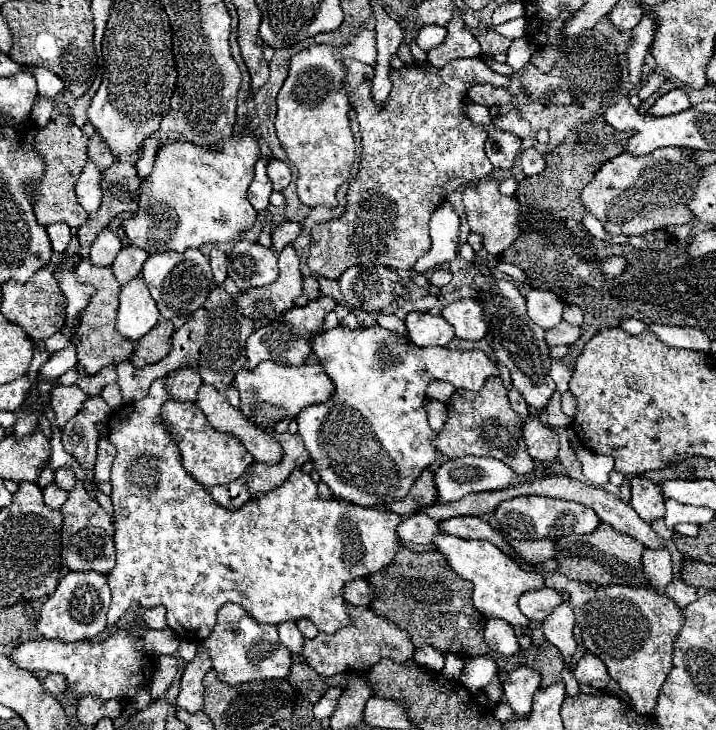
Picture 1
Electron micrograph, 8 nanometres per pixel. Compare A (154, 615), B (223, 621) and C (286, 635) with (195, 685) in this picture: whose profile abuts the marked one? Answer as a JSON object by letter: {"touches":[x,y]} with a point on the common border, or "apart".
{"A":"apart","B":{"touches":[208,656]},"C":"apart"}

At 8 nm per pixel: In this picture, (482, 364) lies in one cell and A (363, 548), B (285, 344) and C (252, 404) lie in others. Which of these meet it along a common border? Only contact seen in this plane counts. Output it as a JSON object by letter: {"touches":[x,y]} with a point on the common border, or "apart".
{"A":{"touches":[357,503]},"B":{"touches":[310,338]},"C":{"touches":[328,398]}}

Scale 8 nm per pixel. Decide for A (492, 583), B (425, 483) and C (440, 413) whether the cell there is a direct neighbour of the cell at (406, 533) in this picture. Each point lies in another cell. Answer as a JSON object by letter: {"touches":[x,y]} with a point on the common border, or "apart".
{"A":{"touches":[434,537]},"B":{"touches":[411,515]},"C":"apart"}

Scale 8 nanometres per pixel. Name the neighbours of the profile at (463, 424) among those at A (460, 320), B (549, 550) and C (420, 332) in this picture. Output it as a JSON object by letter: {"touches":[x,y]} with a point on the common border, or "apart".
{"A":"apart","B":"apart","C":"apart"}

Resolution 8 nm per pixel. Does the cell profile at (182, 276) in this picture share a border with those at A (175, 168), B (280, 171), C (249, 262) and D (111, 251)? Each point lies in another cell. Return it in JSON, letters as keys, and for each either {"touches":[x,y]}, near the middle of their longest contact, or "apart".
{"A":{"touches":[169,249]},"B":"apart","C":"apart","D":"apart"}

